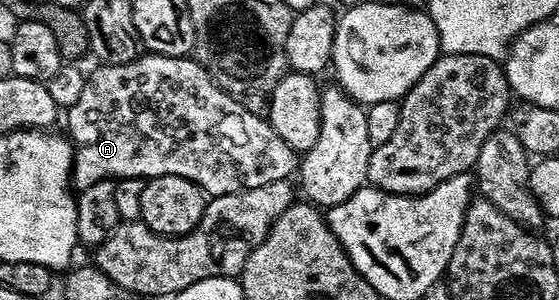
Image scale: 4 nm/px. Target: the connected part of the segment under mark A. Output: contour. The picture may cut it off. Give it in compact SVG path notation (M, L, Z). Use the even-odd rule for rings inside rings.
M150 51L134 57L129 63L117 63L116 65L96 64L95 70L86 74L83 86L79 89L79 94L75 97L75 102L71 105L71 110L66 110L65 121L67 117L67 129L69 140L73 146L73 160L71 163L71 183L76 190L88 189L93 187L93 183L110 181L112 179L122 179L124 177L141 177L150 179L160 177L161 175L181 175L181 179L189 179L201 187L208 198L229 195L230 193L239 193L242 189L252 189L253 187L265 187L265 183L277 183L286 181L296 172L297 154L294 149L287 146L273 131L270 121L259 117L251 109L246 109L242 105L242 100L236 99L232 94L225 92L205 70L199 66L198 61L190 56L170 57Z

